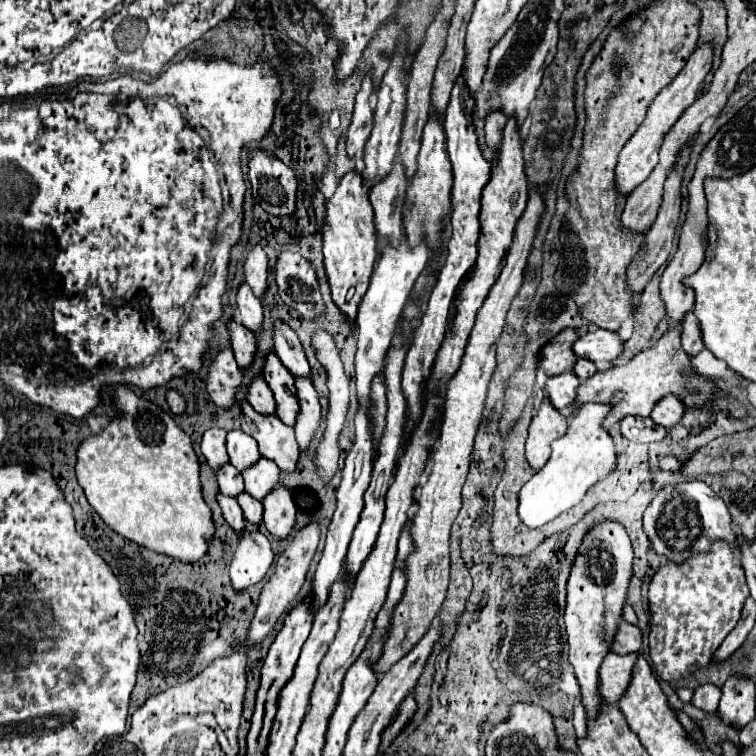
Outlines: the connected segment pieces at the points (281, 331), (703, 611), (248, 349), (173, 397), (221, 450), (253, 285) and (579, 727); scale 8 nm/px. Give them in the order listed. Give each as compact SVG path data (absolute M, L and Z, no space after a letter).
M275 322L275 354L295 378L311 378L311 366L303 346L297 334L283 322Z
M713 542L709 554L695 554L681 566L671 562L663 566L649 586L653 622L649 655L657 676L665 682L677 682L697 668L709 666L713 652L735 628L747 596L749 588L741 562L725 542Z
M229 322L229 330L231 330L231 346L235 352L235 360L239 368L245 370L253 364L257 352L257 338L251 330L247 330L243 324L237 322Z
M167 390L167 404L169 404L169 410L173 416L179 416L185 412L185 402L175 390Z
M209 428L201 440L201 452L213 472L221 470L221 466L229 462L227 450L225 450L225 434L227 432L221 428Z
M255 248L249 252L245 260L245 280L253 294L261 298L261 302L267 298L267 276L269 276L269 266L267 266L267 256L261 248Z
M579 706L575 710L575 732L577 732L577 738L585 738L587 736L587 716L585 716L583 706Z

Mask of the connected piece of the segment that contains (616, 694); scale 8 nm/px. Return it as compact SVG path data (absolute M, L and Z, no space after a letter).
M609 652L601 664L601 696L609 704L617 704L625 694L629 680L633 676L633 666L637 662L637 654L619 656Z

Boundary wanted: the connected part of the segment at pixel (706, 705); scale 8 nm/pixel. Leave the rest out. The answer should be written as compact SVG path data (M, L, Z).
M703 684L699 688L693 690L693 698L691 698L691 704L705 710L707 714L713 714L717 710L717 704L719 704L719 688L715 684Z

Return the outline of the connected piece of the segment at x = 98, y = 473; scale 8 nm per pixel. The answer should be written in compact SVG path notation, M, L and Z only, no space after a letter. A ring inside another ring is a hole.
M125 386L117 388L115 402L121 416L115 418L99 436L83 440L77 450L75 472L79 486L83 488L91 508L123 538L131 538L139 546L151 548L157 554L165 554L185 564L197 562L209 552L209 544L215 538L215 524L209 506L203 500L199 460L189 436L173 422L171 414L153 406L149 400Z

